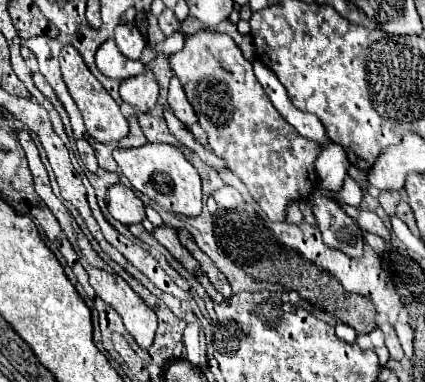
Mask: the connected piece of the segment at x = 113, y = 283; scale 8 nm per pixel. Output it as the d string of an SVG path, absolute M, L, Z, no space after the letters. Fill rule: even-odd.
M18 132L18 140L20 140L20 144L22 144L22 148L24 148L24 154L26 154L26 160L28 160L28 166L30 166L30 172L32 172L32 176L34 176L34 186L36 186L36 194L44 200L44 204L52 210L52 214L58 218L58 222L60 222L60 226L62 226L62 230L66 232L66 236L68 236L68 240L72 242L72 246L74 246L74 250L76 250L76 254L80 256L80 262L82 262L82 266L84 266L84 270L88 272L88 276L90 276L90 286L96 290L96 294L106 302L106 304L110 304L120 316L122 316L122 320L124 320L124 326L126 326L126 330L134 336L134 340L138 342L138 346L140 348L150 348L150 344L154 342L154 334L156 334L156 314L154 314L154 310L150 310L138 296L136 296L136 292L94 252L94 248L90 246L90 242L88 242L88 238L84 236L84 232L80 230L80 226L76 224L76 220L72 218L72 214L70 214L70 210L54 196L54 192L52 192L52 188L50 188L50 180L48 180L48 172L46 172L46 168L44 168L44 164L40 162L40 156L38 156L38 150L36 150L36 144L32 142L32 138L30 138L30 134L28 132Z

